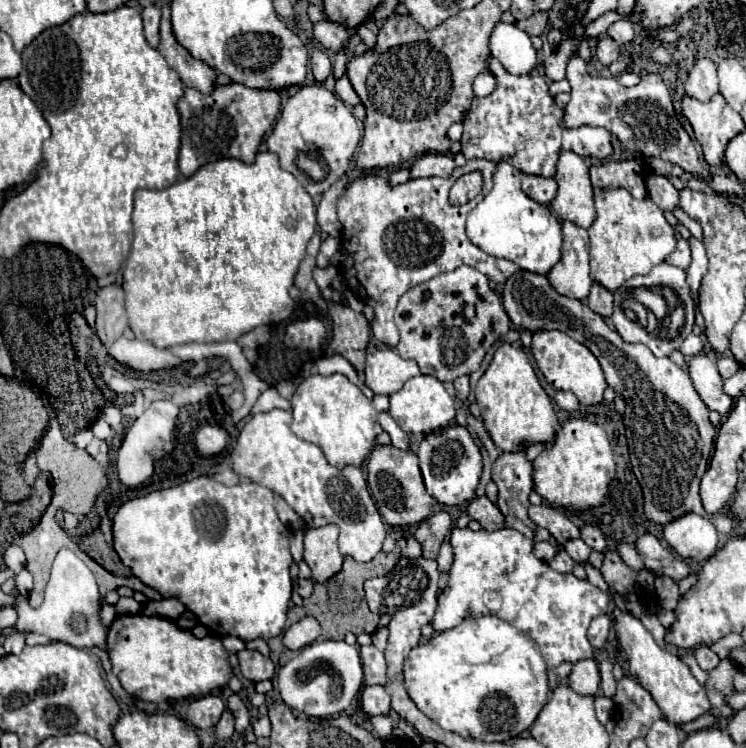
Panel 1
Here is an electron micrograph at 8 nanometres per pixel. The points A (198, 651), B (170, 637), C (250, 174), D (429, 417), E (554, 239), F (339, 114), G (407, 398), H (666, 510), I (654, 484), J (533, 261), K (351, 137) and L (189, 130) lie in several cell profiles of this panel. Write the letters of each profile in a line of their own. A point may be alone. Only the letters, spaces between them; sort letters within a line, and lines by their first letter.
A B
C
D G
E J
F K
H I
L

